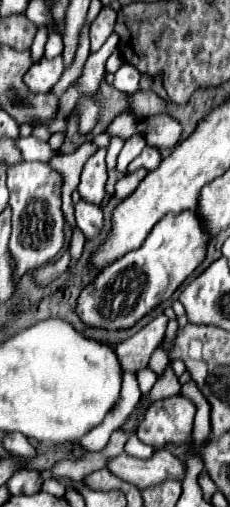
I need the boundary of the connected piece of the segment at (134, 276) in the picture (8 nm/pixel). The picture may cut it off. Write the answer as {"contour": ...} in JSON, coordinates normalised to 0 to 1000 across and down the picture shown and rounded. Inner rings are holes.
{"contour":[[[857,416],[717,424],[648,460],[630,479],[457,527],[335,594],[335,621],[361,637],[448,649],[552,649],[630,625],[883,519],[917,460],[883,448]]]}

